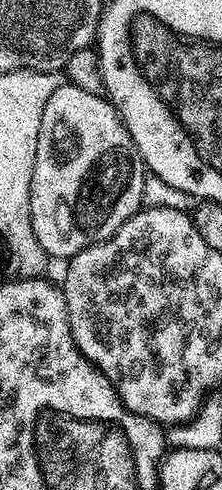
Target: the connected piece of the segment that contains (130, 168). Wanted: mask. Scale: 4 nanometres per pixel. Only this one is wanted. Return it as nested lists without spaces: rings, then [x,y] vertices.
[[[71,83],[60,85],[42,111],[42,127],[38,131],[32,172],[32,226],[44,252],[52,259],[70,259],[91,245],[110,241],[141,208],[145,176],[142,155],[111,100],[90,95],[90,91],[82,91]]]

